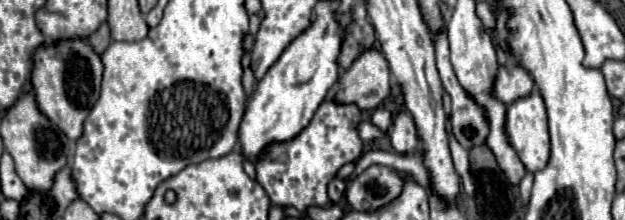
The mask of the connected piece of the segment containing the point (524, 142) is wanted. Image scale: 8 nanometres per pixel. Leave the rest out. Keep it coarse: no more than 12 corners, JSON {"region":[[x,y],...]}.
{"region":[[508,104],[506,132],[528,172],[548,164],[546,106]]}

